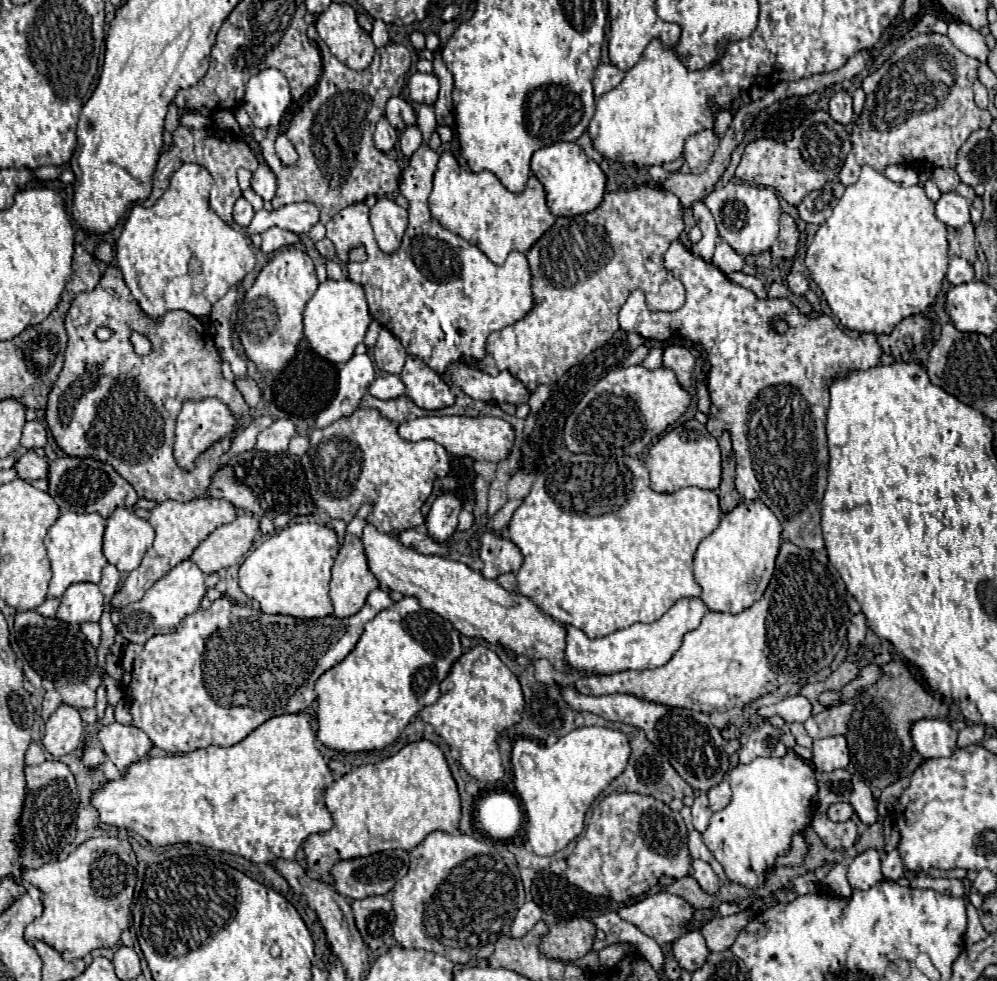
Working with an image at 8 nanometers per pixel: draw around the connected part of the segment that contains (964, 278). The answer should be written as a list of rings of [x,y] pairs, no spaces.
[[[950,258],[948,264],[948,272],[946,272],[946,280],[956,286],[962,282],[972,282],[974,280],[974,268],[972,264],[968,264],[962,258]]]

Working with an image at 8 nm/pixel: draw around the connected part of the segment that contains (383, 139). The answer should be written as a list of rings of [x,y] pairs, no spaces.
[[[382,116],[376,124],[376,130],[374,130],[376,148],[382,150],[382,152],[390,152],[396,146],[396,140],[398,140],[398,130],[392,128],[390,122]]]

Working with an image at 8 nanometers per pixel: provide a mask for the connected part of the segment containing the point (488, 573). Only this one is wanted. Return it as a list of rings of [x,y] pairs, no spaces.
[[[486,532],[482,536],[480,560],[484,562],[484,578],[498,578],[504,572],[518,572],[522,566],[520,550],[510,540],[498,538],[494,532]]]

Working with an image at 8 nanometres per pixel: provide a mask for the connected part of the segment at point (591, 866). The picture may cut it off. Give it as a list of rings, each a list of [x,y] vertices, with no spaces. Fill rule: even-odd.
[[[608,794],[594,808],[584,834],[566,860],[566,878],[570,884],[592,896],[608,896],[620,904],[646,894],[658,884],[660,876],[686,876],[692,862],[680,812],[670,810],[668,804],[652,796],[632,796],[638,794]]]

